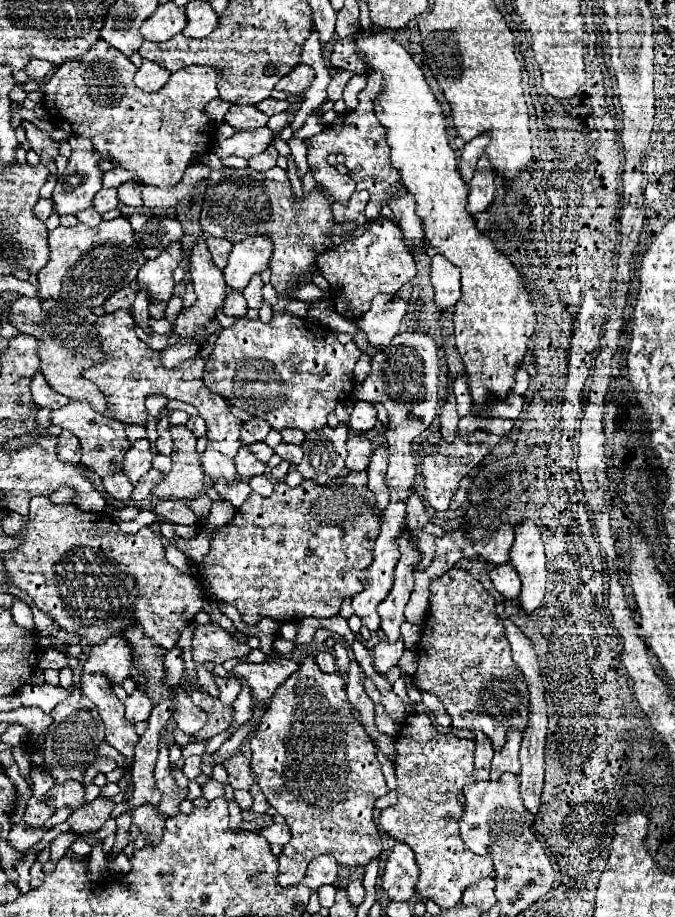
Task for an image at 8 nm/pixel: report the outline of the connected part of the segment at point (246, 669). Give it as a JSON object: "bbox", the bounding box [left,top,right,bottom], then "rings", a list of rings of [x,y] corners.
{"bbox":[229,657,299,701],"rings":[[[277,657],[259,665],[253,663],[239,663],[235,665],[229,673],[231,677],[243,677],[251,689],[251,695],[257,701],[269,701],[271,695],[275,693],[275,689],[291,675],[299,669],[299,665],[291,659],[285,657]]]}

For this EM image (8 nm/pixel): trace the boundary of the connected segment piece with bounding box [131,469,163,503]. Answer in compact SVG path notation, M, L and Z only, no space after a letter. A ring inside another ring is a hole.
M151 469L149 473L145 473L137 483L135 483L135 489L133 489L133 495L131 495L131 499L133 501L143 501L143 499L147 499L149 495L151 495L151 489L155 487L155 483L159 483L163 479L163 473L161 471L157 471L157 469Z

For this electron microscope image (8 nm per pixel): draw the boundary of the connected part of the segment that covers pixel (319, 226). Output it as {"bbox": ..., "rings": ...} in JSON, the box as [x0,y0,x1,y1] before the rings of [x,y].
{"bbox":[201,167,331,291],"rings":[[[223,167],[211,171],[207,177],[205,201],[201,207],[201,227],[213,237],[223,237],[227,241],[241,241],[247,235],[269,235],[273,239],[273,259],[271,259],[271,285],[277,291],[289,291],[291,283],[309,271],[317,271],[315,257],[329,247],[331,241],[331,203],[323,191],[313,189],[303,199],[291,199],[291,185],[287,171],[273,167],[269,171],[253,171]]]}

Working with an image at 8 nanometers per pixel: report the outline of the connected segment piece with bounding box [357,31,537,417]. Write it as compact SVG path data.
M357 31L357 49L359 55L363 55L365 63L371 67L371 71L383 73L385 89L379 93L379 99L375 101L375 111L379 123L387 129L387 143L391 147L391 161L393 167L401 173L401 181L405 189L415 197L417 203L417 215L425 223L425 235L429 245L433 245L443 257L447 257L451 263L455 263L461 269L461 297L455 305L453 323L455 323L455 341L457 349L465 363L465 373L469 377L469 393L471 393L471 413L475 417L481 415L481 409L491 399L505 399L513 385L515 385L515 371L519 369L521 361L527 355L527 343L529 337L535 333L537 327L537 315L531 303L531 297L527 289L521 283L521 277L513 263L495 247L495 243L485 237L477 227L475 219L465 211L467 205L467 187L457 171L457 159L455 151L449 147L447 139L447 123L445 115L441 111L439 101L431 93L423 71L413 61L413 57L389 35L385 33L361 33Z

